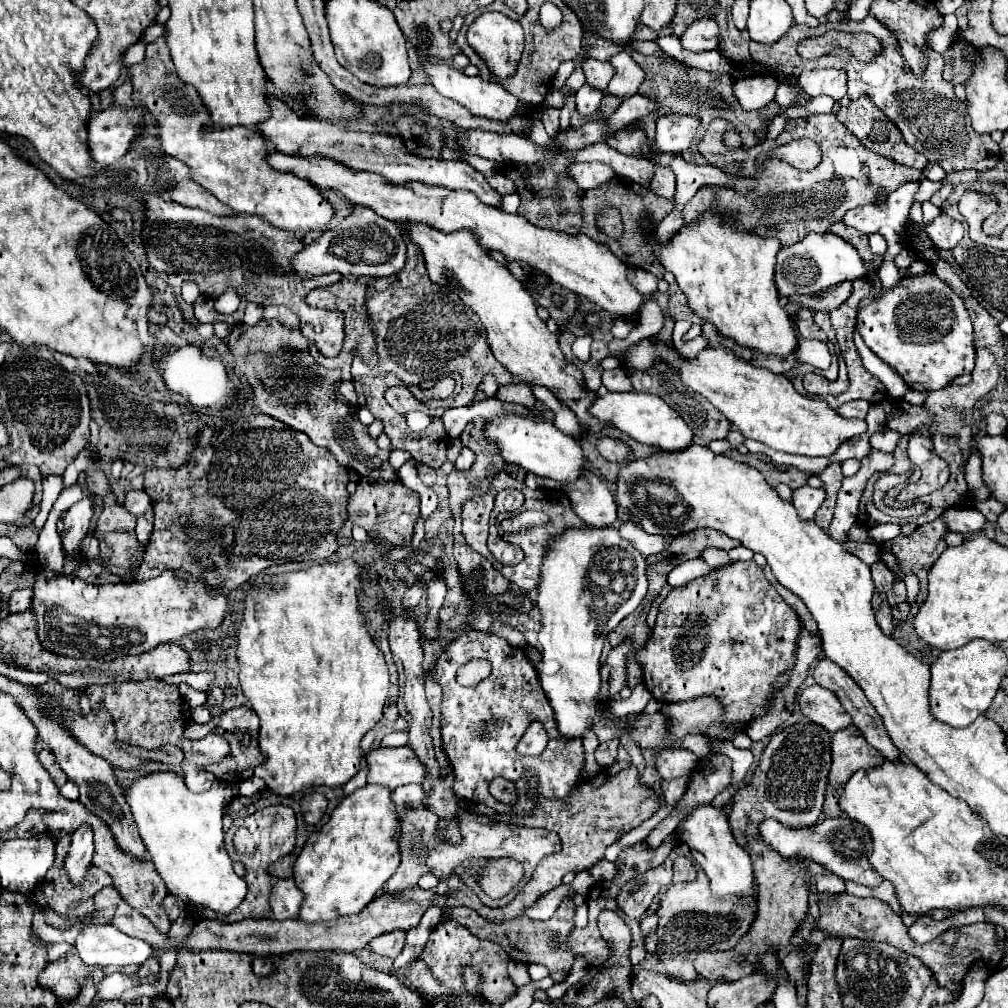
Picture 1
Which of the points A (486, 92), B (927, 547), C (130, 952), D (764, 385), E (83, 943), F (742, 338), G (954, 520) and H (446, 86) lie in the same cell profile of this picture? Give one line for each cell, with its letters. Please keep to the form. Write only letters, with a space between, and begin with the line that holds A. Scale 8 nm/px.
A H
B
C E
D
F
G

